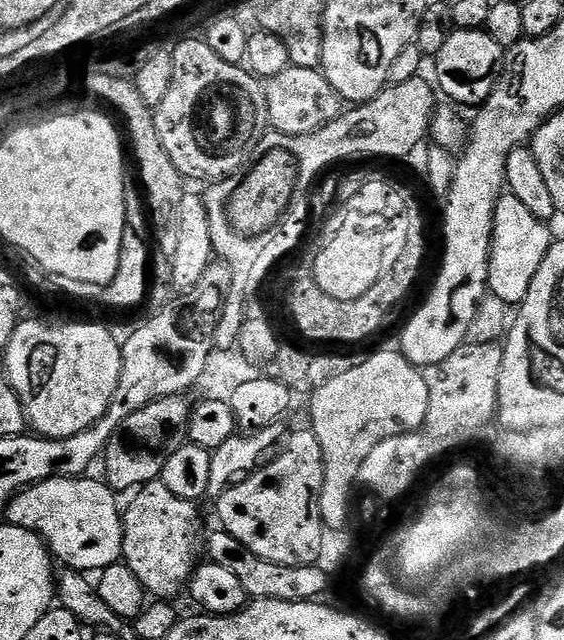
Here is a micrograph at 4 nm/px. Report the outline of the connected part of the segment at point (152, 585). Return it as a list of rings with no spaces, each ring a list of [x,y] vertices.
[[[161,481],[146,483],[130,496],[131,504],[126,504],[123,516],[123,557],[129,569],[141,581],[141,585],[147,591],[148,596],[159,601],[171,601],[176,597],[179,590],[186,588],[191,582],[191,574],[197,566],[197,560],[201,555],[201,535],[199,539],[199,511],[194,502],[189,499],[177,497],[165,489]]]

